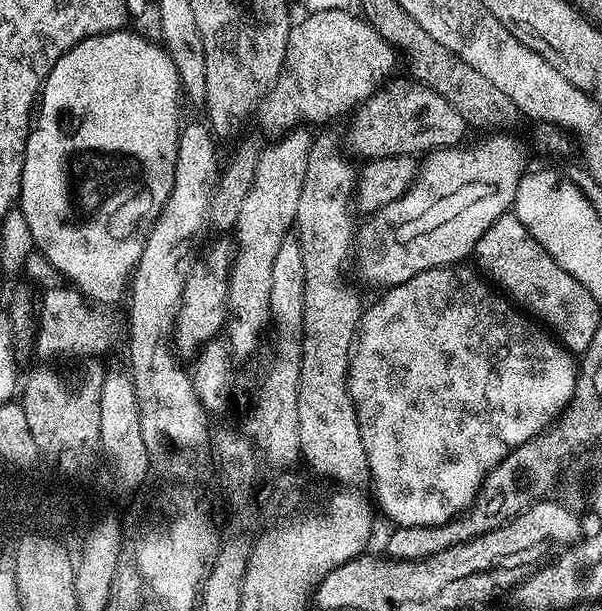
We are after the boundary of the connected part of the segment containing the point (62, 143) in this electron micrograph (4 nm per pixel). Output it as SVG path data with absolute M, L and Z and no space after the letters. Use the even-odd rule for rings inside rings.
M132 30L103 32L100 36L89 36L86 40L80 40L67 54L63 54L63 58L59 58L59 62L55 62L55 66L45 78L39 97L39 111L35 116L35 127L30 131L25 147L19 209L31 228L31 238L36 251L47 257L51 266L58 268L72 285L94 302L117 302L113 300L123 296L130 283L133 270L143 254L143 246L145 239L149 237L151 226L156 222L161 207L173 193L179 131L177 95L180 97L182 92L176 66L165 48L160 43L147 40Z

